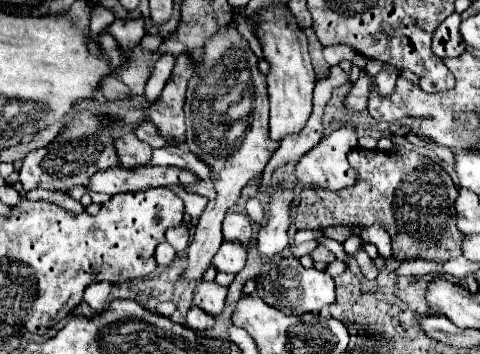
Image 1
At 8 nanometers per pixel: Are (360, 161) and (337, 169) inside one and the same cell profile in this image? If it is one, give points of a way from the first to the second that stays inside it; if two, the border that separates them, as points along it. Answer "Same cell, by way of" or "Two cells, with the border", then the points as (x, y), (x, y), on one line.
Two cells, with the border (304, 189), (337, 191), (351, 187), (358, 180), (358, 174), (351, 168), (347, 156), (349, 152), (358, 147)

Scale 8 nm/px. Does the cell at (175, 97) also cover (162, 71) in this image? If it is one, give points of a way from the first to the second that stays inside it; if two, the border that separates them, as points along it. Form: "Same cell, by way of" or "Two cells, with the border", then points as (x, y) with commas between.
Two cells, with the border (150, 103), (156, 102), (161, 97), (163, 88), (165, 87), (167, 80), (169, 80), (169, 78), (171, 77), (174, 65), (176, 64), (176, 59)

